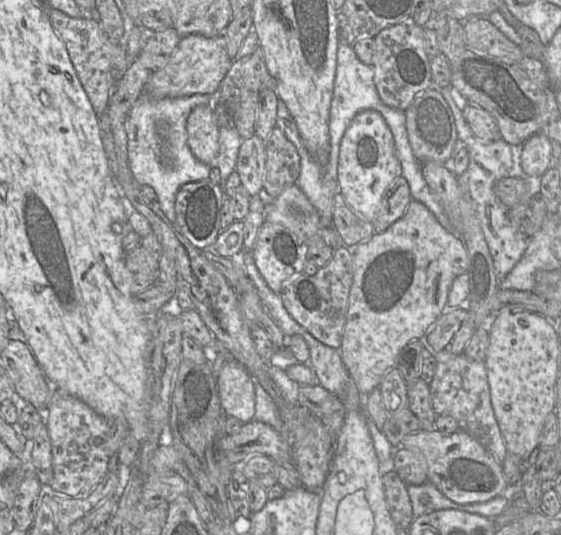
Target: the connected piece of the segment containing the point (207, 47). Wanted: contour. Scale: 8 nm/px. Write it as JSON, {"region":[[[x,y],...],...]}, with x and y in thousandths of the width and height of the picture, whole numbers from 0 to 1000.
{"region":[[[355,64],[324,67],[299,118],[291,127],[269,135],[257,174],[276,185],[330,181],[344,176],[371,176],[385,181],[414,116],[396,64],[383,69]]]}

